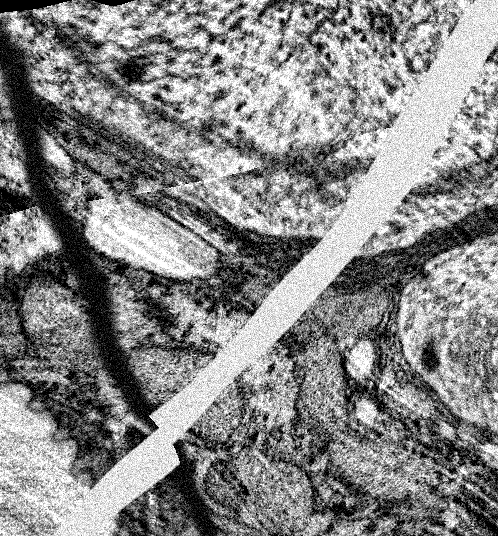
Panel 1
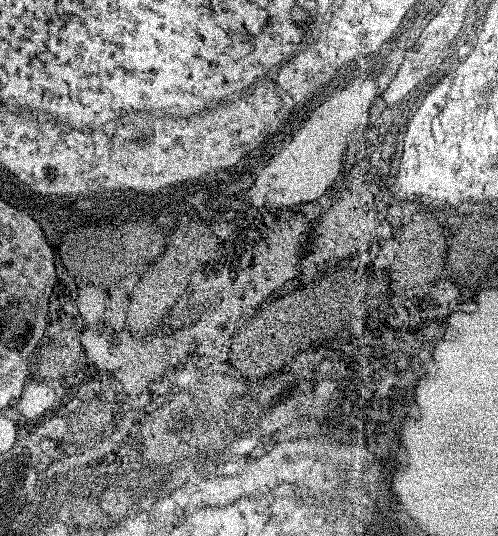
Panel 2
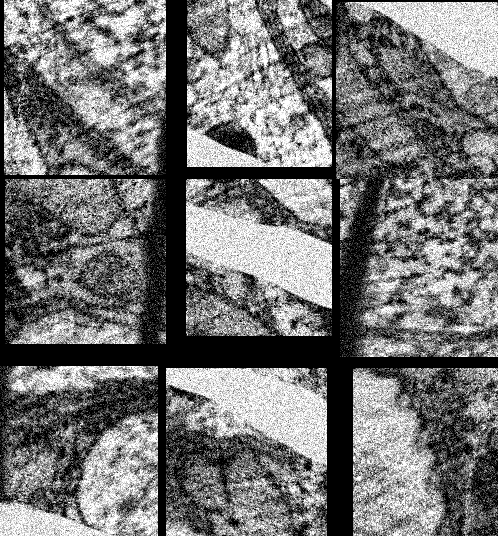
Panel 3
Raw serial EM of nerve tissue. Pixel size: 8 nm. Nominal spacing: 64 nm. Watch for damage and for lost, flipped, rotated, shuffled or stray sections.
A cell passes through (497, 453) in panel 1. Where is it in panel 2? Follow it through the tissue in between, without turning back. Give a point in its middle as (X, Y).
(1, 430)

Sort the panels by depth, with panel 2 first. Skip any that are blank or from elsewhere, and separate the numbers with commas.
2, 1, 3

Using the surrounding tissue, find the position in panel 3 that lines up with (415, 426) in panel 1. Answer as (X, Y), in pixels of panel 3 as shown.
(402, 94)

